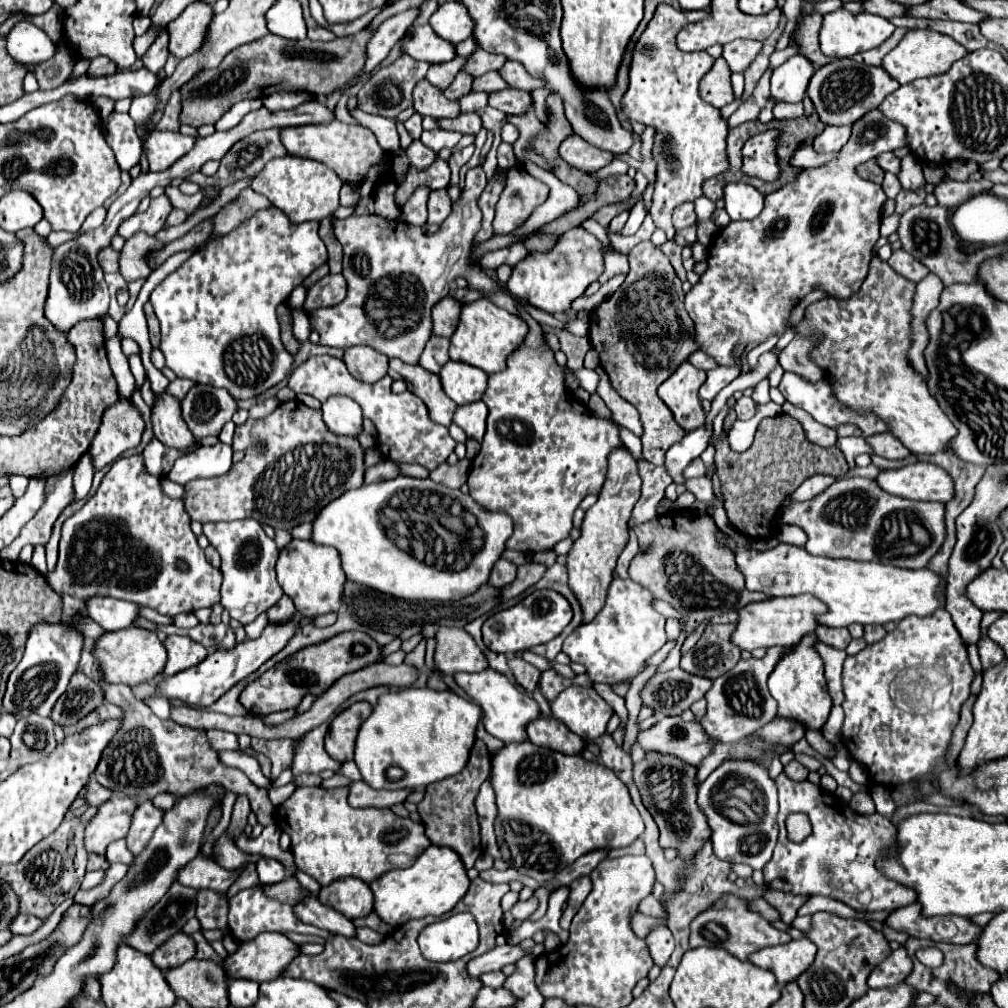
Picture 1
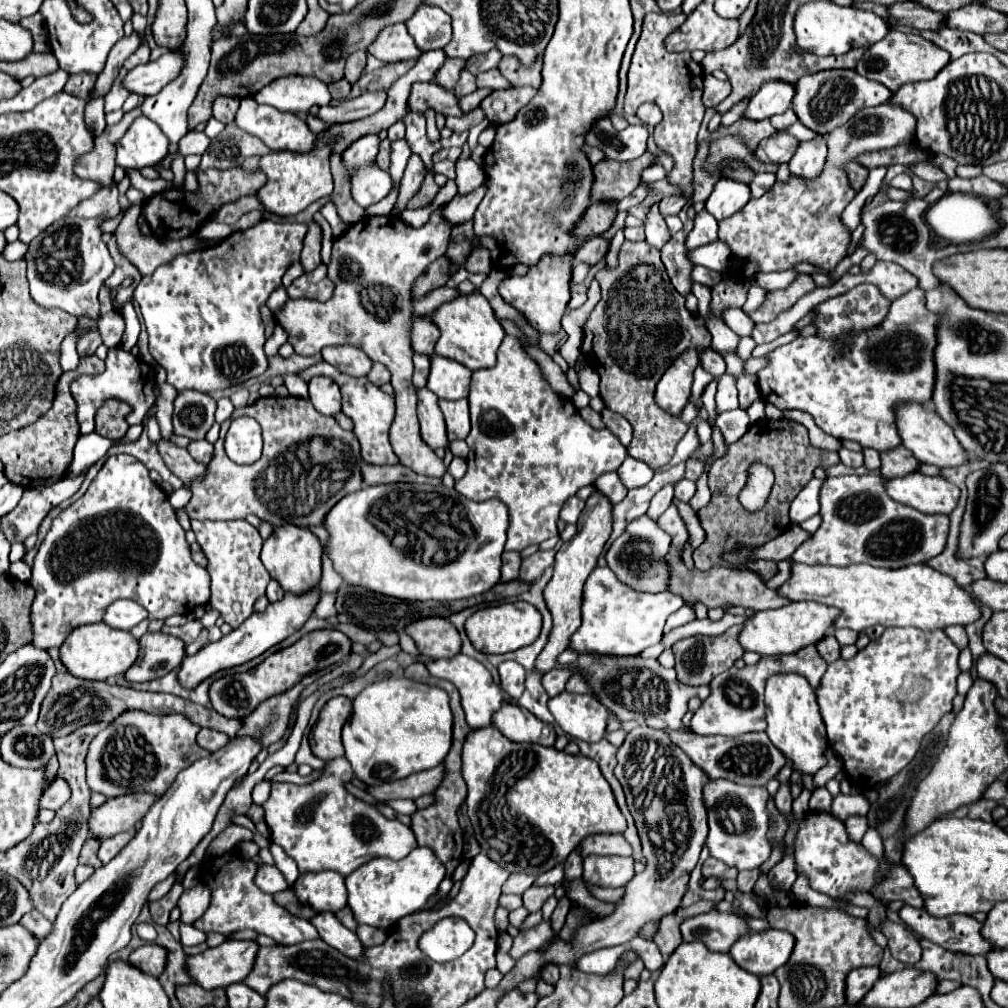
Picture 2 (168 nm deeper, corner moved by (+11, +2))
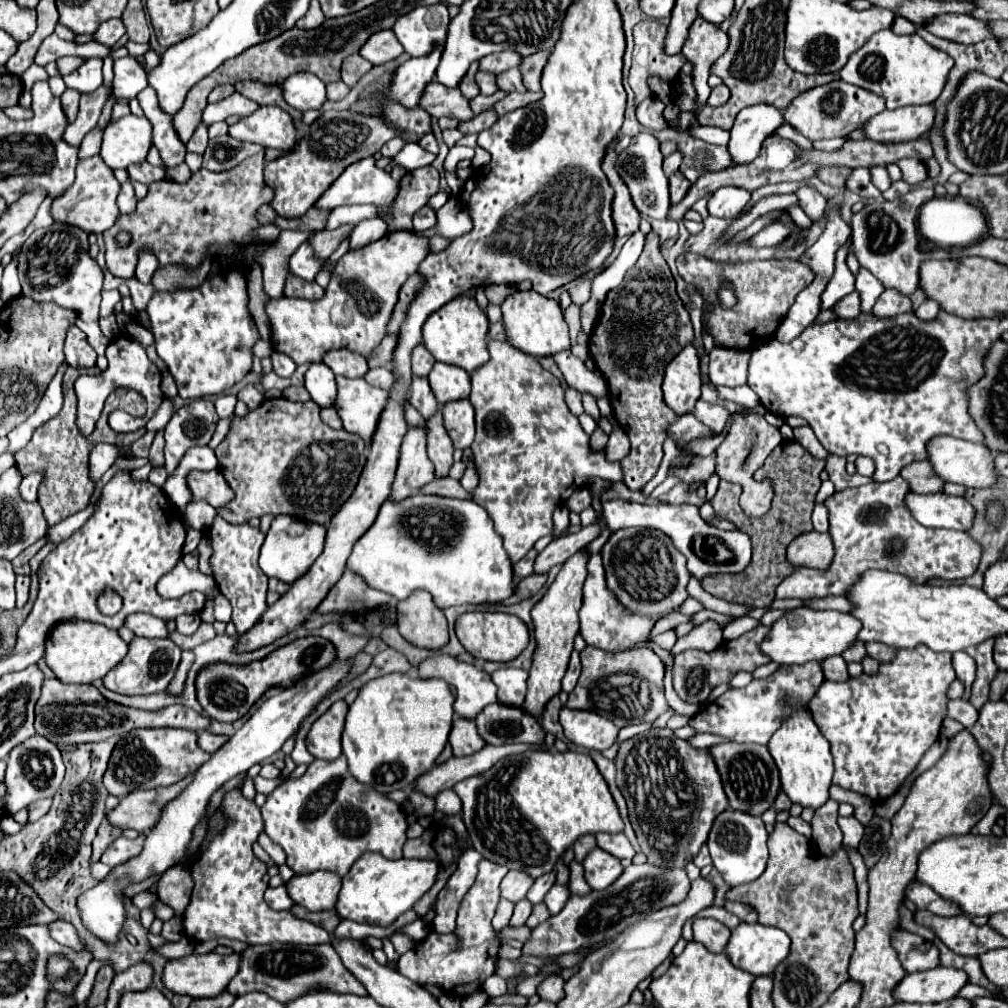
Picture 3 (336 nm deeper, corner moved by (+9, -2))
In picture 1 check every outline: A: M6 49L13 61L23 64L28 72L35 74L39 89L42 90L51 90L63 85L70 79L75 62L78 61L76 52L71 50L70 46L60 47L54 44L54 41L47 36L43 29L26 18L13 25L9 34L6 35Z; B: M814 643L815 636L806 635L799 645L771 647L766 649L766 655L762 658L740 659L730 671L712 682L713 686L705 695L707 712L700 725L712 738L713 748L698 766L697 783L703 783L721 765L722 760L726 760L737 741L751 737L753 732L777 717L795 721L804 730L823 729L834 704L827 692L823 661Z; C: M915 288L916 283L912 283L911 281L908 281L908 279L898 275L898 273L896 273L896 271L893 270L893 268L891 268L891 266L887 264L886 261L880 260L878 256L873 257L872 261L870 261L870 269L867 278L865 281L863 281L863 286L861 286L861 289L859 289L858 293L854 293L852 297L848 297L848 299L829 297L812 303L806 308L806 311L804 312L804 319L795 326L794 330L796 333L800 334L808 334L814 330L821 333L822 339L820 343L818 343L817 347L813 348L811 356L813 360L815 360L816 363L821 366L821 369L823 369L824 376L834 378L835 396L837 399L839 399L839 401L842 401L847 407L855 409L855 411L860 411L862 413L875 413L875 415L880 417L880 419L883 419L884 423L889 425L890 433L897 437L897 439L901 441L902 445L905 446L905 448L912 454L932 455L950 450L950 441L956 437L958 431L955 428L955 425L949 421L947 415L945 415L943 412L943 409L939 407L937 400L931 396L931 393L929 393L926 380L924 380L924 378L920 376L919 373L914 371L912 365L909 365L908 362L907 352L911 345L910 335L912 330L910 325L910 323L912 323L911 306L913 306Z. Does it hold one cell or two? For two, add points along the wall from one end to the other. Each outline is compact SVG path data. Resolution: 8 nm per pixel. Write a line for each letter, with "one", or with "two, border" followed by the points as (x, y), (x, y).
A: two, border (57, 45), (54, 54), (48, 60), (31, 63), (26, 66)
B: two, border (791, 647), (776, 663), (767, 677), (767, 687), (775, 701), (777, 716)
C: one

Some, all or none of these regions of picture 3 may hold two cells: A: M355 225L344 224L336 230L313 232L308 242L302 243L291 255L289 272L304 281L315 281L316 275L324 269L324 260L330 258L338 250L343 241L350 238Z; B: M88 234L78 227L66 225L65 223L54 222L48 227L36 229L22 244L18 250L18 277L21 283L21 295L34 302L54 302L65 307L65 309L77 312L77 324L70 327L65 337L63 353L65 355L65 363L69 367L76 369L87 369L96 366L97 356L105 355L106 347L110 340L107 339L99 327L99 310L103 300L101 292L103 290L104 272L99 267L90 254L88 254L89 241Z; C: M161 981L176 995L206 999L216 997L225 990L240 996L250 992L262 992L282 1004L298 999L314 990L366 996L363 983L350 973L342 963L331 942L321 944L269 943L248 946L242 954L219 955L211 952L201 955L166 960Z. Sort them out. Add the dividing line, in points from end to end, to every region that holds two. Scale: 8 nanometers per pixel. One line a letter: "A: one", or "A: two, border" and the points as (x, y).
A: two, border (307, 242), (313, 248), (314, 253), (323, 260)
B: two, border (77, 324), (85, 335), (88, 345), (97, 355)
C: two, border (239, 955), (237, 971), (226, 984), (226, 989)

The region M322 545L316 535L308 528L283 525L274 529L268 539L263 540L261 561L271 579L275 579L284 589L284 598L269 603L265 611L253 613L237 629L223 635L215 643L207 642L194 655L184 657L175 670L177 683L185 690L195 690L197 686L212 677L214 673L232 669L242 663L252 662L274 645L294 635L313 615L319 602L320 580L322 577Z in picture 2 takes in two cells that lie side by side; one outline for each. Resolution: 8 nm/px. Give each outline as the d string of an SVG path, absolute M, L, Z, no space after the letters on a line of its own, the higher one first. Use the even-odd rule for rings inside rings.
M283 525L274 529L268 539L263 540L261 561L271 579L275 579L285 593L308 594L319 588L322 577L322 545L308 528Z
M320 588L309 591L308 594L292 595L285 593L284 598L276 603L269 603L265 611L253 613L237 629L233 629L230 634L223 635L215 643L207 642L194 655L190 654L184 657L180 666L175 670L177 683L185 690L195 690L197 686L212 677L214 673L232 669L242 665L242 663L252 662L254 657L262 655L274 645L281 643L284 639L294 635L296 631L308 621L313 615L314 607L319 602Z

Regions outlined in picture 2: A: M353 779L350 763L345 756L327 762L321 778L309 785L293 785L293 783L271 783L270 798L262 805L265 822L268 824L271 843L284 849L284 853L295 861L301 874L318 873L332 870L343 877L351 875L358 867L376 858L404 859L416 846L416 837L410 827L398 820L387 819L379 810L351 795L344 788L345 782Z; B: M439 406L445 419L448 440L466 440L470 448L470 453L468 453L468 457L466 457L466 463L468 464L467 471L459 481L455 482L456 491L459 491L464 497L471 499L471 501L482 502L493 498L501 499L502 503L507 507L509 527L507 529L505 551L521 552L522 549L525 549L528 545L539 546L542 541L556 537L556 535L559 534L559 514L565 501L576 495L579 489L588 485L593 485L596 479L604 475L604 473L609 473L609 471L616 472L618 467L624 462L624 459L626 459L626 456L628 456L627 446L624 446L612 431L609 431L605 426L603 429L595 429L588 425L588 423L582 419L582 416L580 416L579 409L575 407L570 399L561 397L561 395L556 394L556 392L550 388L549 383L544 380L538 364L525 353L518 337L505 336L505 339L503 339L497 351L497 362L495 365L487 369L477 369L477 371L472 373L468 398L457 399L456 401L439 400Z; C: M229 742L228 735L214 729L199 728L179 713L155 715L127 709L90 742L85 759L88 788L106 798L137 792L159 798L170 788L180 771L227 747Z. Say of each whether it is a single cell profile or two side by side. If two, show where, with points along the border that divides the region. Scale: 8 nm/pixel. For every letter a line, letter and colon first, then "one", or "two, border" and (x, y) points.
A: one
B: two, border (467, 398), (470, 429), (465, 437), (466, 439)
C: two, border (200, 728), (197, 732), (196, 741), (210, 754)

